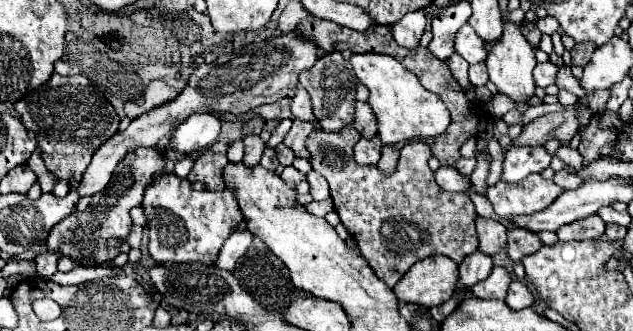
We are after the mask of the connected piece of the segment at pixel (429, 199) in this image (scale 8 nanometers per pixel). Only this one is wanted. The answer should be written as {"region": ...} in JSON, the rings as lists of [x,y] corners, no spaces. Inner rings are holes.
{"region":[[[354,127],[338,133],[314,129],[306,141],[312,153],[312,169],[318,171],[330,185],[330,195],[340,221],[360,247],[362,257],[370,263],[376,277],[388,287],[396,285],[404,271],[420,259],[446,255],[456,263],[476,251],[476,211],[468,195],[448,193],[434,181],[428,167],[430,149],[424,141],[404,145],[398,169],[390,177],[382,177],[378,167],[362,167],[354,161],[354,145],[360,139]]]}

